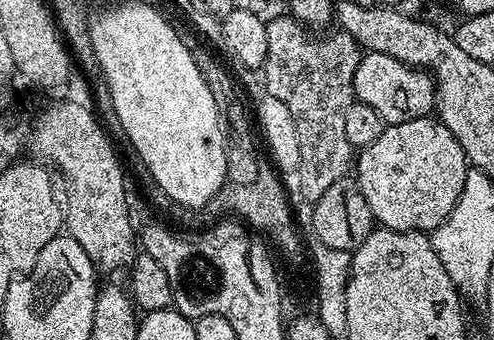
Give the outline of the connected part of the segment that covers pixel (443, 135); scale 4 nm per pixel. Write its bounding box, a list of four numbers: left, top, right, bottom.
[356,117,467,231]

